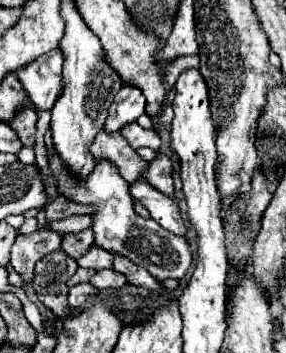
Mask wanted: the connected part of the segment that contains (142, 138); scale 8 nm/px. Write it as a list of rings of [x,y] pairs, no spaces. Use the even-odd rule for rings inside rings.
[[[128,123],[128,125],[124,125],[122,135],[126,137],[126,141],[128,141],[134,149],[138,149],[138,147],[150,147],[150,149],[158,151],[158,149],[160,149],[160,143],[162,143],[162,139],[160,139],[160,135],[158,135],[156,129],[144,129],[144,127],[140,127],[138,123]]]

